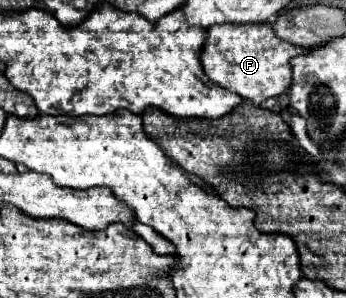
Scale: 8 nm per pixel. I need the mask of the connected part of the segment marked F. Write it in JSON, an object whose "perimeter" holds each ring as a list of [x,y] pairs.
{"perimeter":[[[221,24],[207,28],[207,40],[201,50],[201,62],[205,76],[251,100],[255,106],[259,106],[265,98],[283,94],[291,84],[291,64],[289,58],[305,54],[305,48],[299,48],[291,42],[279,40],[269,24]]]}

